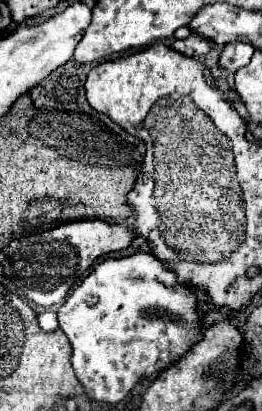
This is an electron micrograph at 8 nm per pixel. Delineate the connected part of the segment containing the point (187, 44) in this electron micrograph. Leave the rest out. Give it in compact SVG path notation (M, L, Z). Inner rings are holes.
M191 33L187 39L183 39L183 41L175 41L171 47L173 47L175 51L187 55L187 57L201 59L201 57L205 57L205 55L209 53L211 43L209 43L205 37L199 37L197 33Z

